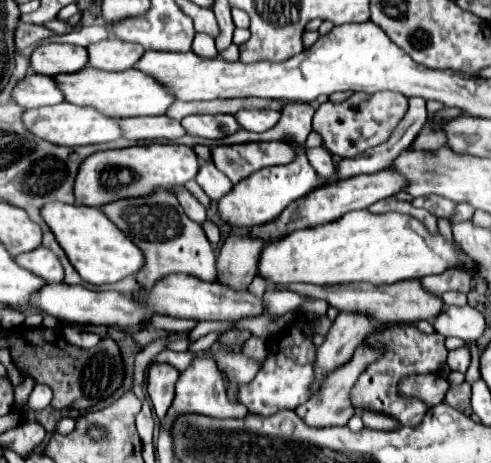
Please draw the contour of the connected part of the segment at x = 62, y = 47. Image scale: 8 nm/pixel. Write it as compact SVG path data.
M40 44L32 56L32 70L46 76L58 76L78 72L88 64L88 52L82 46L72 44Z

